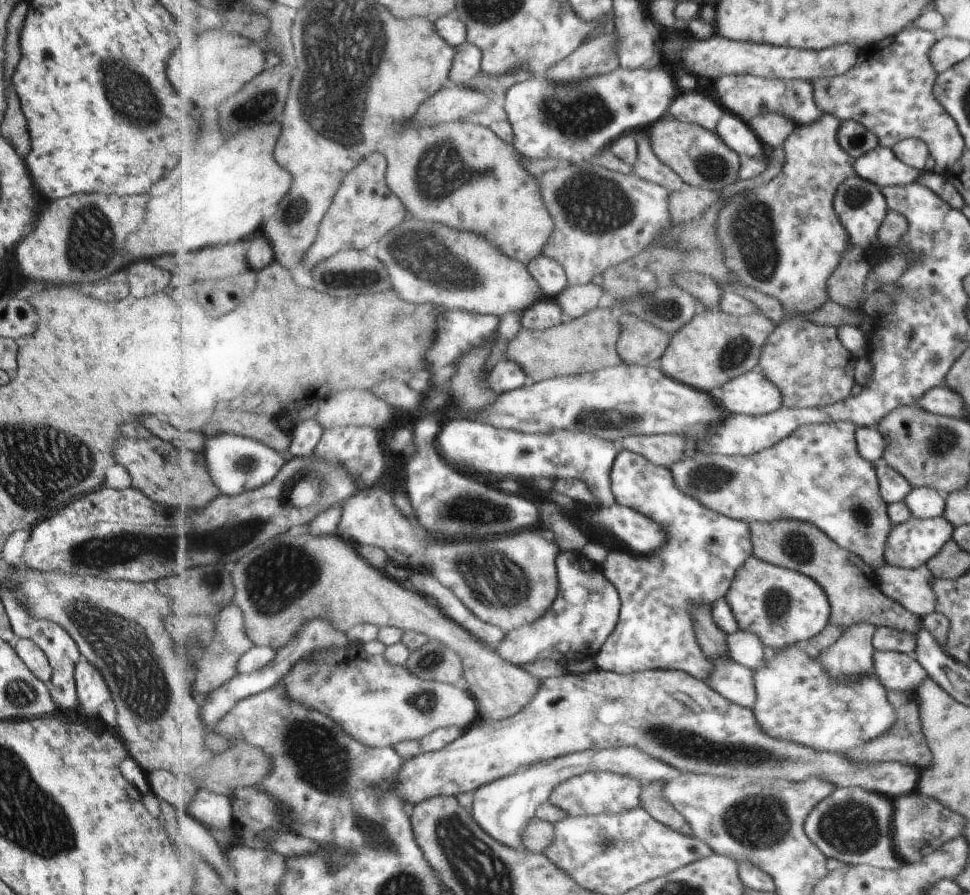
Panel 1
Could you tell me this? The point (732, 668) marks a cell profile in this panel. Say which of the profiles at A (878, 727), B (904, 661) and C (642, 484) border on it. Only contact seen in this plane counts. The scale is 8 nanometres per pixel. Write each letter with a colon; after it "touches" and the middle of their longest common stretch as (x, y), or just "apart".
A: touches (755, 689)
B: apart
C: touches (711, 670)

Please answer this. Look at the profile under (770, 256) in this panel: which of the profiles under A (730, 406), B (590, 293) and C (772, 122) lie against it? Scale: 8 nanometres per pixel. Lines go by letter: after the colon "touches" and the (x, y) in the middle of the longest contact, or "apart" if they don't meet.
A: touches (773, 383)
B: apart
C: touches (789, 135)

